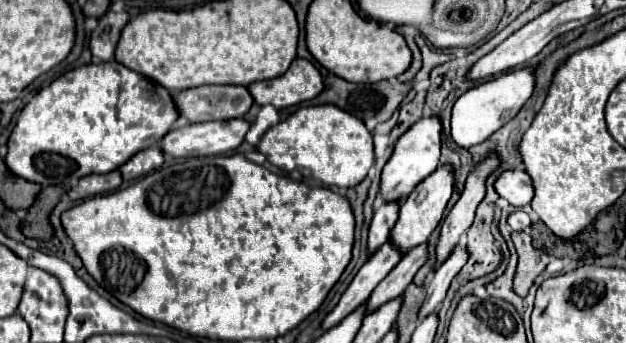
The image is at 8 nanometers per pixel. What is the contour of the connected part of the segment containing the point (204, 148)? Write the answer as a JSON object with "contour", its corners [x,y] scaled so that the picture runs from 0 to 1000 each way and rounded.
{"contour":[[[393,347],[307,359],[275,376],[259,411],[262,446],[275,458],[323,458],[367,446],[390,411],[399,359]]]}

